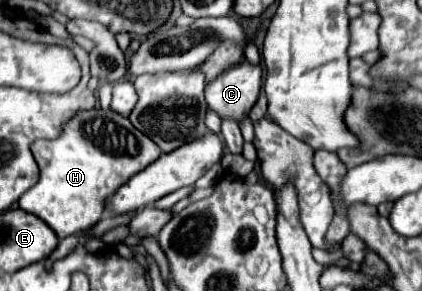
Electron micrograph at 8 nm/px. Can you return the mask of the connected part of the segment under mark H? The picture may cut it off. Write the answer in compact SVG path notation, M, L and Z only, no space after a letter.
M111 109L77 111L57 139L35 141L31 153L39 165L39 181L19 199L19 207L43 219L59 239L73 233L91 229L105 209L105 199L121 187L131 175L153 163L161 151L159 147L139 133L127 117Z

